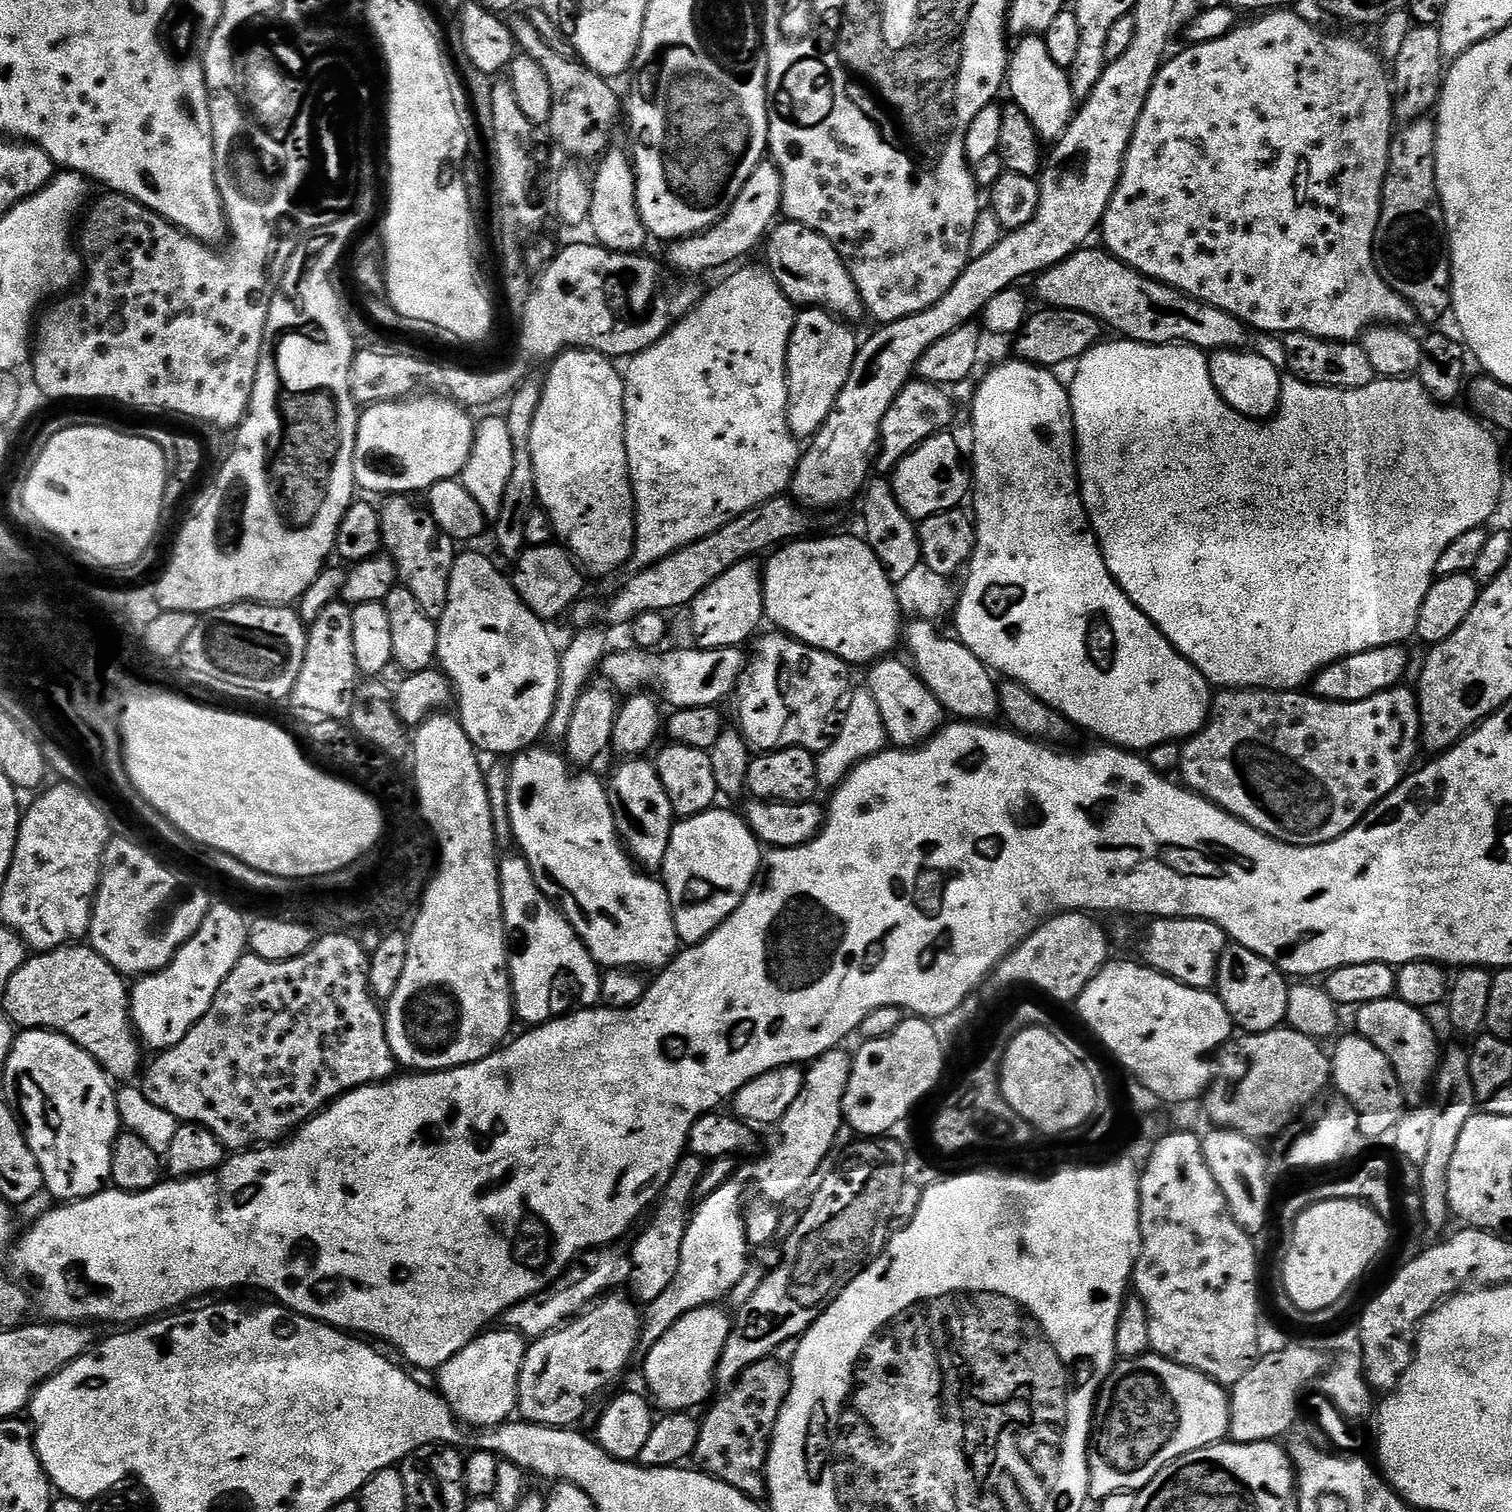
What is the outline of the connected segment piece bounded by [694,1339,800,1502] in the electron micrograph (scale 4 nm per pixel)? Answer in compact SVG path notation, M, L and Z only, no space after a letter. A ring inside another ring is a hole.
M799 1339L782 1342L772 1355L750 1365L700 1420L695 1467L715 1480L726 1482L726 1486L734 1486L734 1490L757 1502L765 1499L768 1490L768 1481L764 1479L768 1448L788 1397L792 1359L799 1345Z

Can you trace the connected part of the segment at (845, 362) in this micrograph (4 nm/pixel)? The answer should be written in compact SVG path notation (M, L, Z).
M805 307L797 315L788 343L788 428L797 441L811 441L850 378L858 339L848 328L839 316L822 308Z

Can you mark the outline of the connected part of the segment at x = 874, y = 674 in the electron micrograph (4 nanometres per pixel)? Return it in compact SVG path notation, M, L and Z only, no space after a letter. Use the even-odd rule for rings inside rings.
M896 658L877 660L867 669L866 691L878 702L878 714L882 714L888 744L900 750L919 748L932 739L946 723L944 707L930 694L930 690L907 663Z

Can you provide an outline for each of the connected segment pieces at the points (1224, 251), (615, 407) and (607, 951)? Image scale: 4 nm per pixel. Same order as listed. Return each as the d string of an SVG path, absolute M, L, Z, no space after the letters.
M1272 10L1259 18L1252 18L1249 24L1241 23L1232 29L1230 34L1218 38L1214 42L1205 44L1193 44L1185 47L1185 52L1180 52L1176 57L1165 59L1160 65L1160 72L1154 78L1150 94L1146 98L1146 106L1138 118L1138 126L1132 135L1132 141L1128 147L1128 153L1124 155L1124 169L1120 175L1118 186L1114 190L1112 200L1108 204L1108 209L1102 221L1102 233L1104 232L1103 247L1116 256L1124 264L1129 264L1135 272L1141 272L1144 276L1149 276L1151 280L1156 280L1160 284L1169 284L1171 288L1185 292L1193 300L1200 301L1201 304L1209 304L1218 310L1237 316L1244 321L1249 329L1257 328L1260 332L1305 332L1311 336L1317 336L1323 340L1350 340L1359 341L1365 330L1373 326L1408 326L1416 320L1416 311L1410 307L1378 274L1372 247L1374 246L1374 234L1376 233L1376 223L1380 217L1380 203L1382 202L1382 190L1384 189L1384 179L1388 169L1388 155L1394 135L1394 117L1392 115L1392 94L1390 87L1390 76L1382 63L1381 57L1375 51L1371 52L1364 44L1359 44L1356 40L1351 40L1348 36L1335 36L1332 32L1323 32L1320 28L1315 28L1308 20L1303 20L1298 13L1293 10Z
M587 348L565 350L551 361L548 377L542 380L542 398L538 402L538 414L534 414L534 426L530 430L530 454L534 462L536 479L536 498L539 507L550 518L555 539L567 548L582 565L585 573L593 572L596 576L608 576L627 565L632 558L636 545L636 499L632 493L632 479L628 473L626 442L624 441L624 378L621 369L615 368L613 361L600 352L590 352Z
M533 746L524 749L523 752L516 753L511 761L512 772L507 773L508 777L508 821L512 823L512 840L517 844L519 851L526 858L530 870L534 874L534 882L548 896L549 900L564 913L564 917L574 926L574 930L580 935L580 941L586 946L586 950L596 959L597 965L601 969L609 968L626 968L629 970L644 970L640 968L656 968L663 970L676 959L681 951L682 945L672 917L672 907L668 892L663 883L655 875L645 874L638 867L635 859L630 855L625 843L621 840L620 835L616 833L616 823L612 813L612 803L608 797L608 790L603 779L599 780L593 773L588 770L575 772L573 765L569 764L567 759L559 751L551 752L548 748Z

